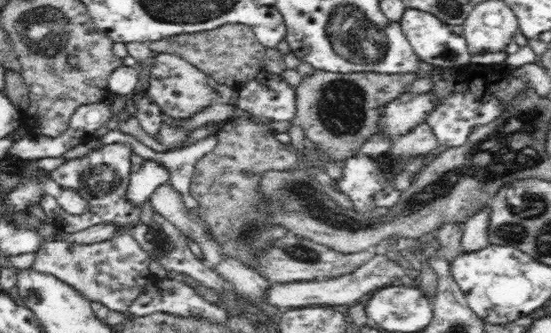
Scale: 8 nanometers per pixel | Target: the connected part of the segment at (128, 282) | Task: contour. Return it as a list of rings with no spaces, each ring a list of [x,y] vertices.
[[[129,233],[118,234],[114,239],[91,245],[70,244],[55,239],[44,242],[34,255],[31,265],[34,271],[53,275],[91,302],[98,301],[108,309],[128,316],[133,301],[154,278],[148,270],[148,254]]]

